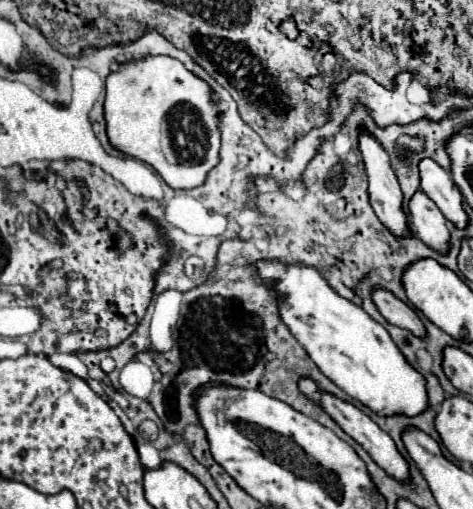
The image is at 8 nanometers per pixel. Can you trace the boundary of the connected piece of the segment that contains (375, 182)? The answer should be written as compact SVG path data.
M362 134L360 138L360 152L362 152L362 158L364 158L364 164L366 164L366 172L368 172L368 192L370 192L370 204L376 212L376 216L380 218L380 222L396 236L396 238L404 238L404 236L412 236L412 228L408 224L408 218L406 218L406 212L404 212L404 196L402 196L402 190L398 186L398 180L396 180L396 174L390 166L390 158L388 154L384 152L384 148L368 134Z

